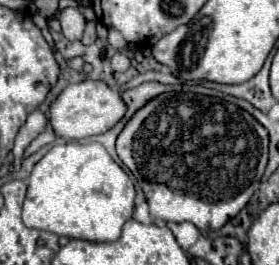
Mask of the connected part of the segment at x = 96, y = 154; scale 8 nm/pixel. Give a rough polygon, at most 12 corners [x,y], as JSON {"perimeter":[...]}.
{"perimeter":[[100,143],[32,169],[26,227],[116,241],[134,183]]}

